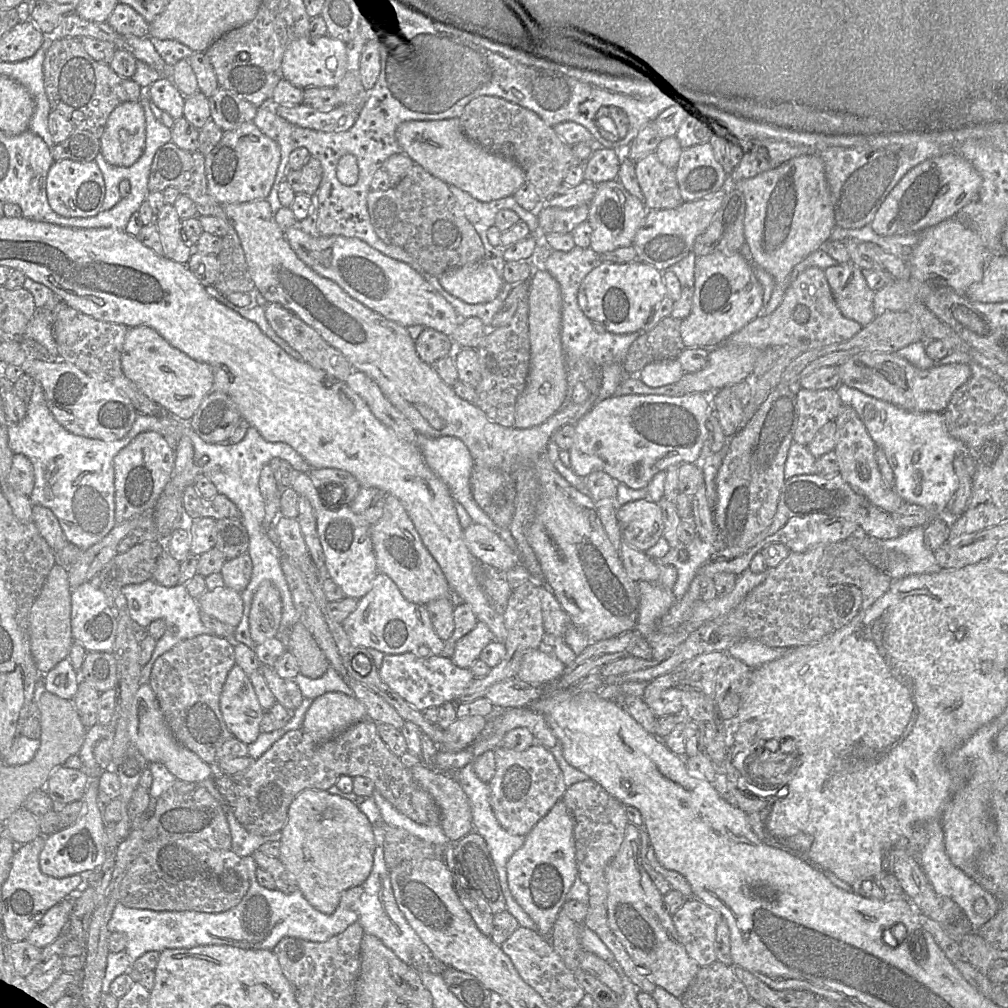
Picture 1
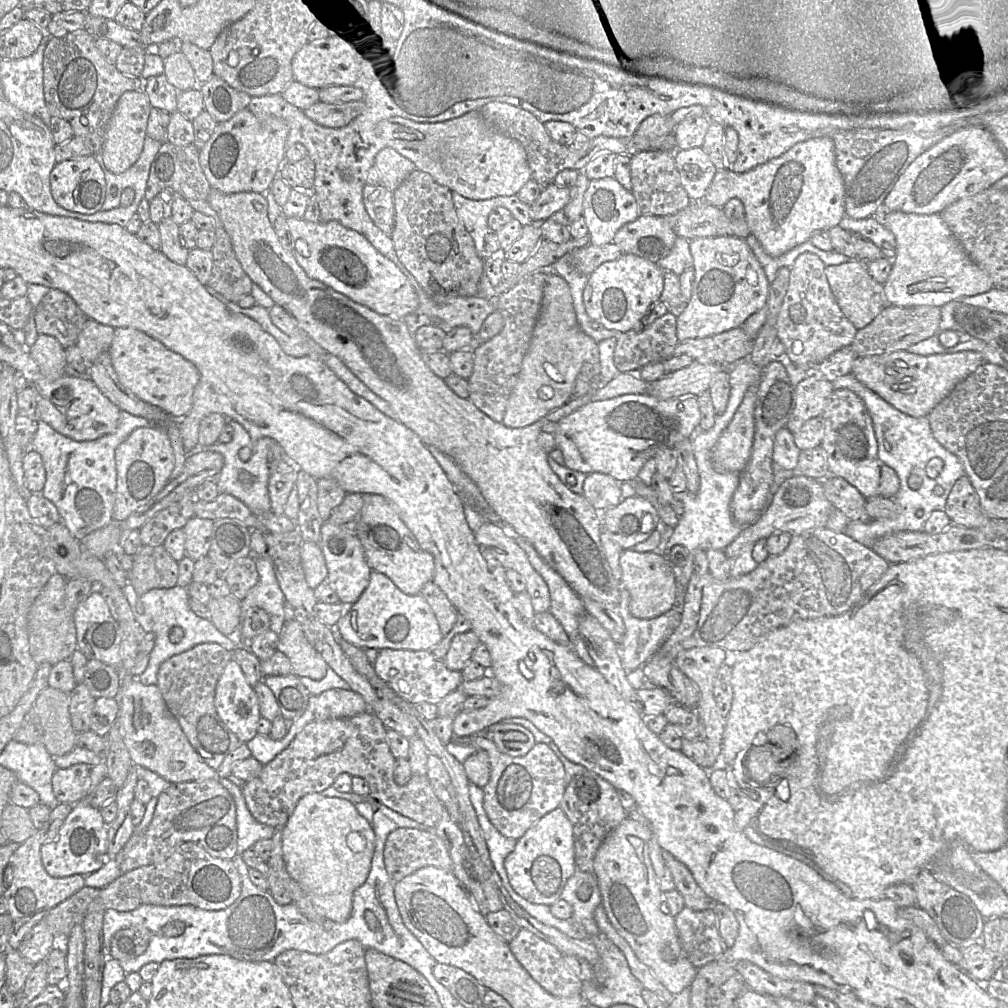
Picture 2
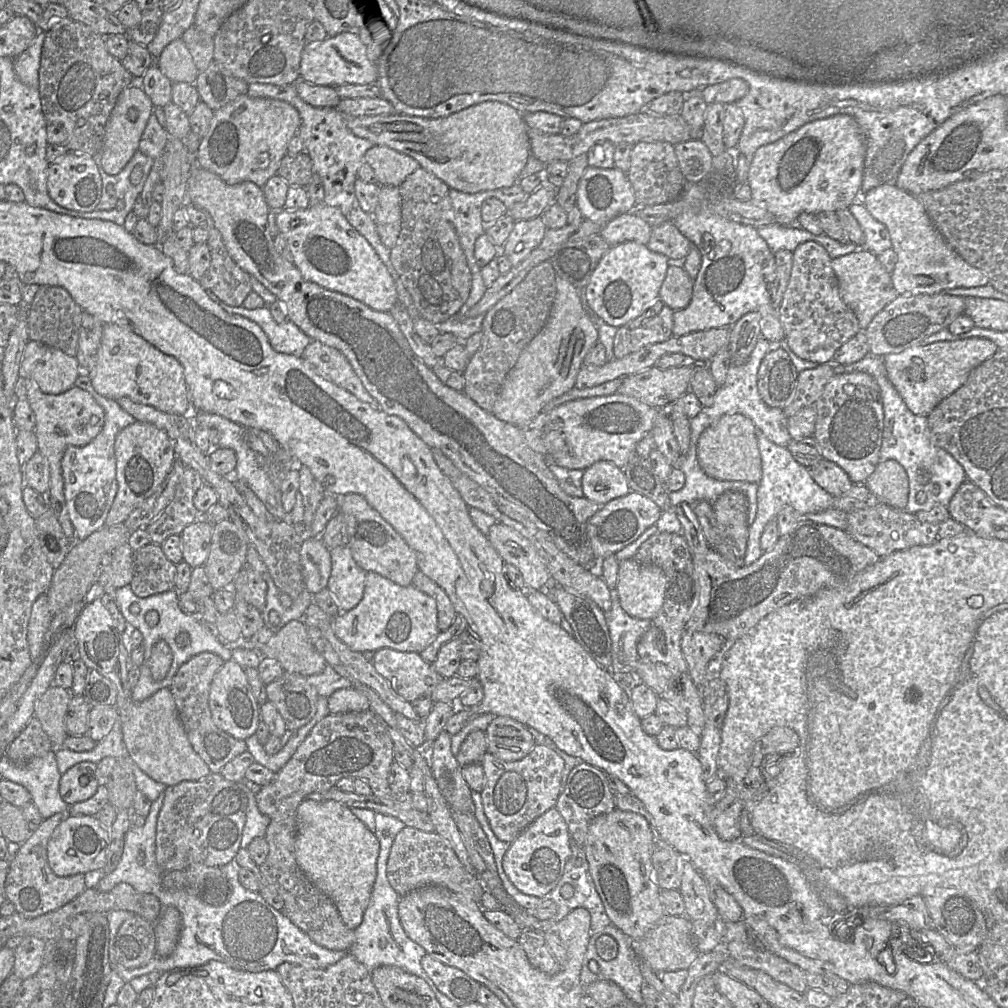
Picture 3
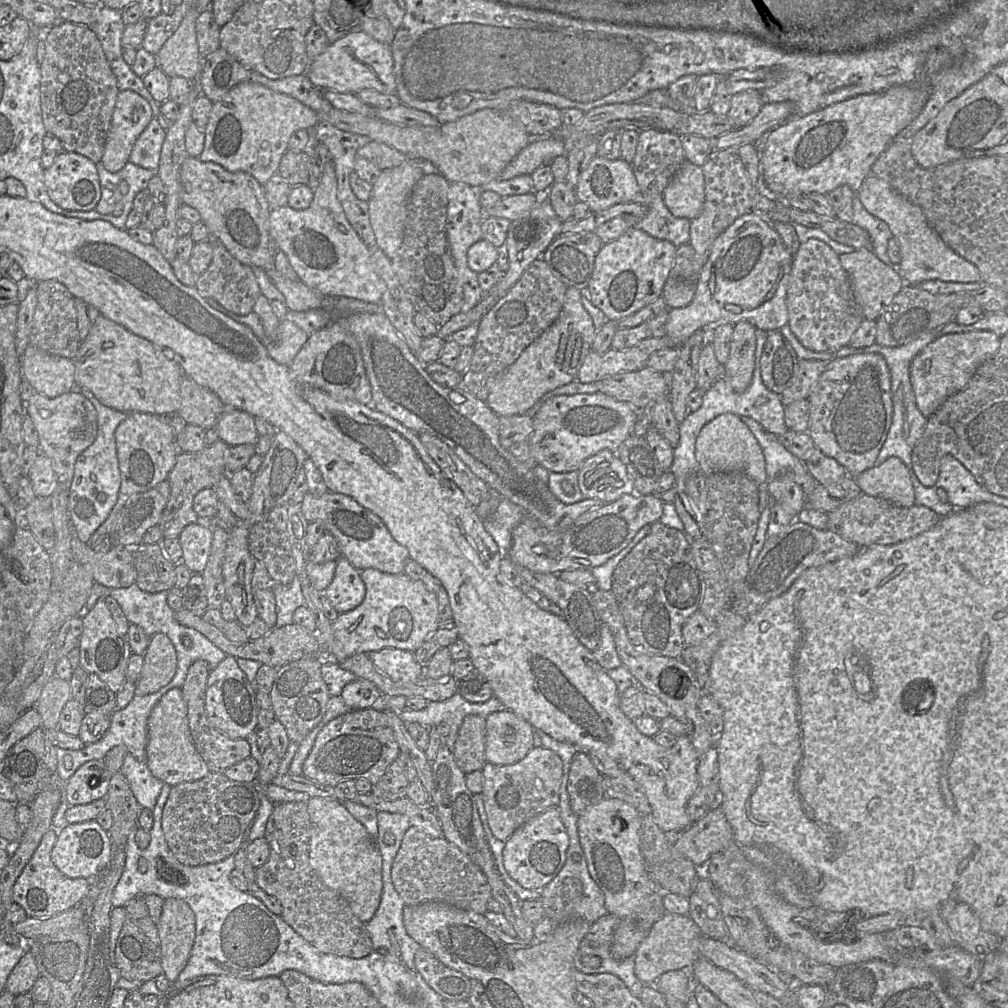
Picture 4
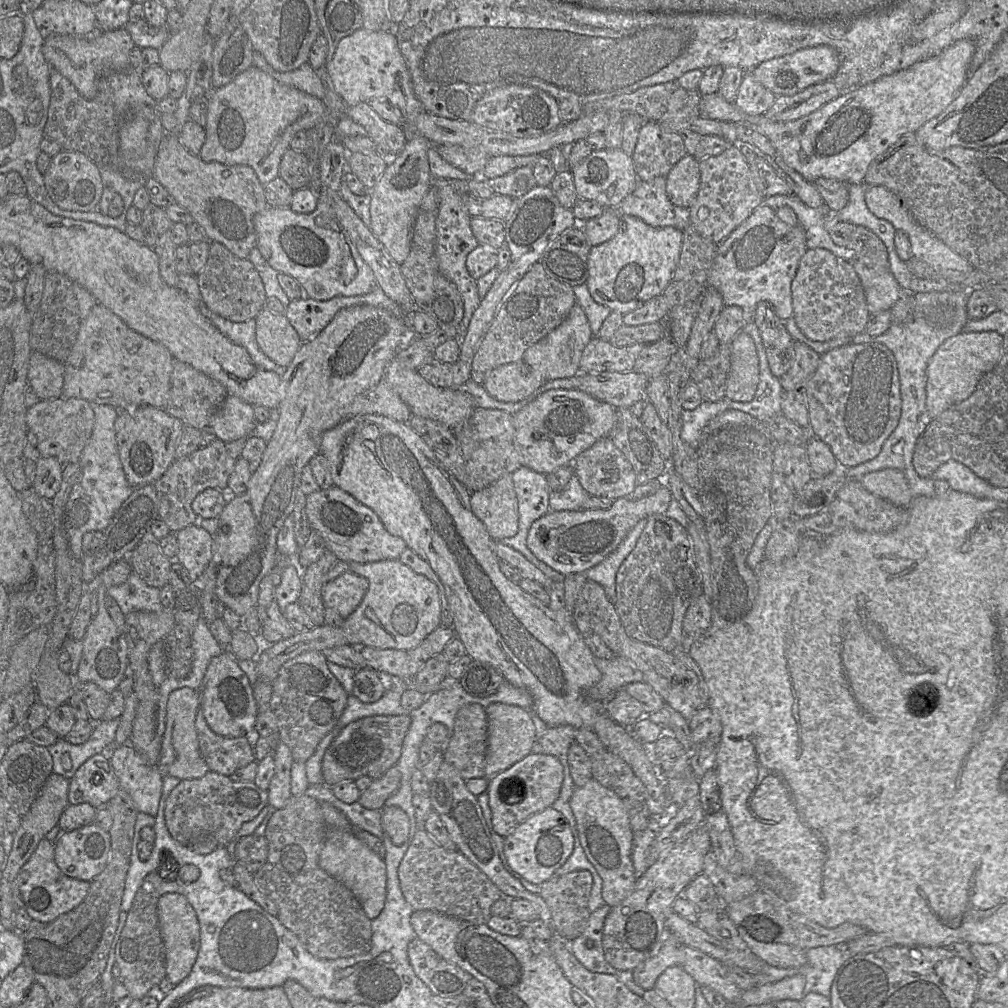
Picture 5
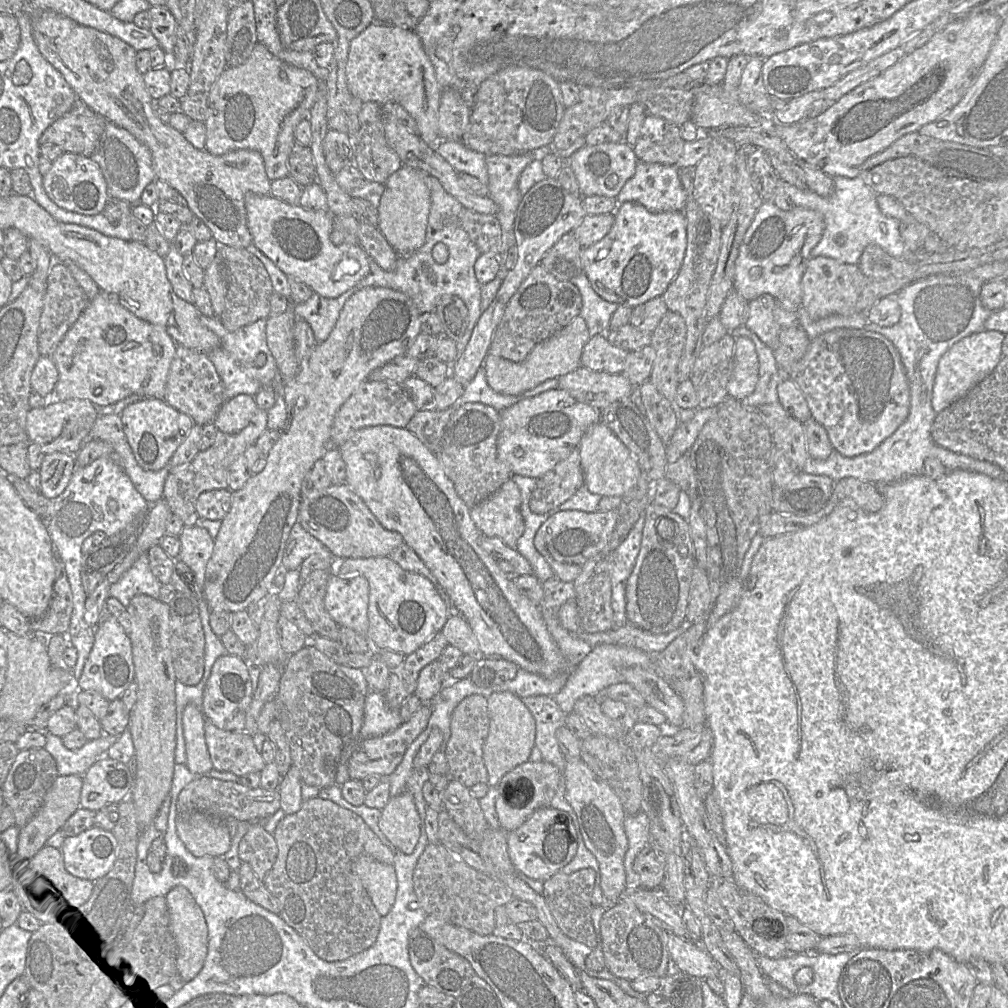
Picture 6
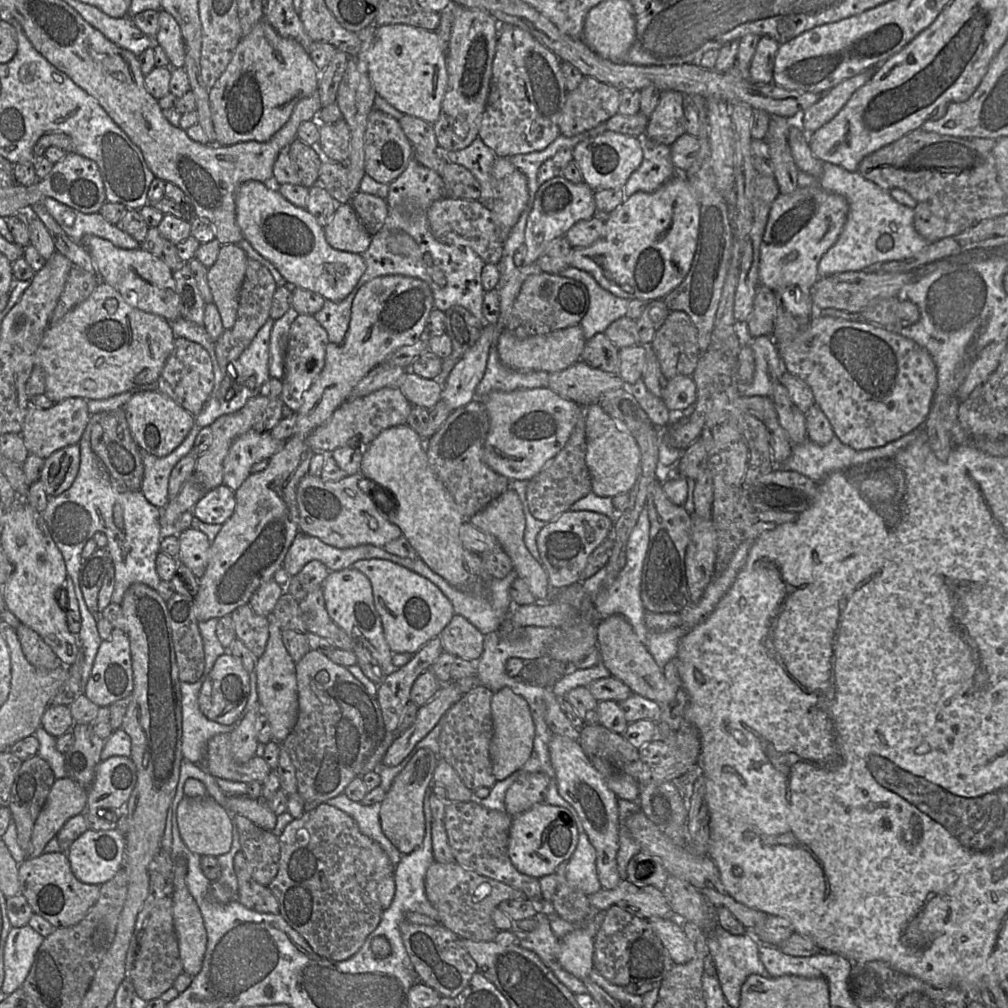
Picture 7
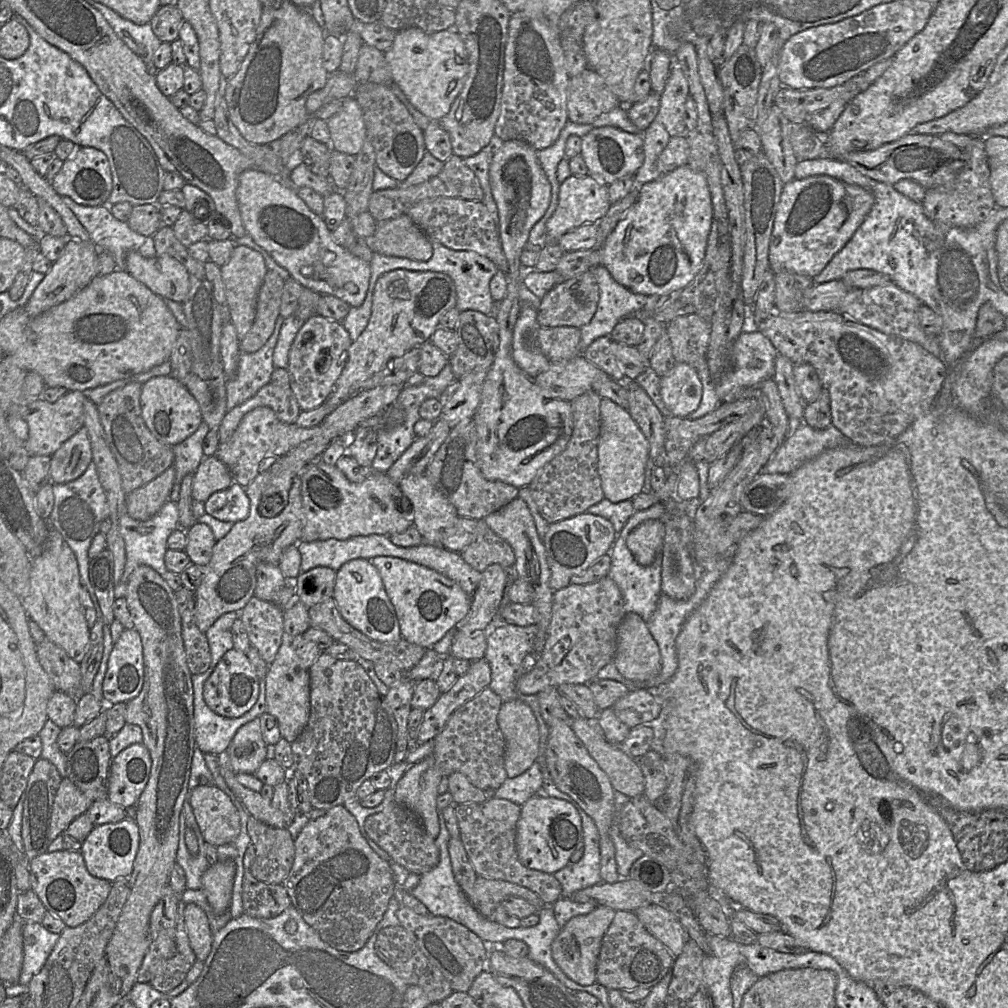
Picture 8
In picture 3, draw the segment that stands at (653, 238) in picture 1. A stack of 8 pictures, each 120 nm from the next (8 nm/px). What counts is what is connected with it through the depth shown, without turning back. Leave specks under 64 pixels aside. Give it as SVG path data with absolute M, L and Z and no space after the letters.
M633 212L615 216L602 226L599 235L610 245L635 241L647 245L652 232L650 226Z

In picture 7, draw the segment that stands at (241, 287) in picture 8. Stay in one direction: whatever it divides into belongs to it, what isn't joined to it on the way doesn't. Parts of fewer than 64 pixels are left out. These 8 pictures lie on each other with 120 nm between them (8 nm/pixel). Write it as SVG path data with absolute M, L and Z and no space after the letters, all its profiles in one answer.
M236 244L220 247L215 263L208 268L207 282L223 328L231 329L236 321L239 293L247 269L248 256Z

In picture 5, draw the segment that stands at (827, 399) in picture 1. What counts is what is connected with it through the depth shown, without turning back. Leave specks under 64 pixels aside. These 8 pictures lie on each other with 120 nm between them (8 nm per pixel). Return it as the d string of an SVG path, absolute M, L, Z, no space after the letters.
M795 341L792 366L780 378L780 385L783 391L802 390L816 371L820 356L803 342Z

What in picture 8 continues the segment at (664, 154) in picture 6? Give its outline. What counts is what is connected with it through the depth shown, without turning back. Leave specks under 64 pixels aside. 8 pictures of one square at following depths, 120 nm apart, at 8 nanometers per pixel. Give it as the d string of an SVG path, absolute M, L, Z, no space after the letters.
M674 64L660 94L659 110L655 117L670 137L687 135L684 124L684 103L688 98L688 83L681 68Z

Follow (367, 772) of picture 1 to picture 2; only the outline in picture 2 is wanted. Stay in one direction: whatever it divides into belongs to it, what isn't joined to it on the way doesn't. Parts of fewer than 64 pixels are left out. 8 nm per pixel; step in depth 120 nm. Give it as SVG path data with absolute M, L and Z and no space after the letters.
M370 710L347 718L313 720L289 746L265 764L259 775L241 787L247 807L260 823L281 829L298 801L306 794L321 793L332 786L338 775L347 773L364 778L373 799L428 828L435 828L444 811L428 777L412 775L405 785L394 781L396 758L390 751L387 728Z

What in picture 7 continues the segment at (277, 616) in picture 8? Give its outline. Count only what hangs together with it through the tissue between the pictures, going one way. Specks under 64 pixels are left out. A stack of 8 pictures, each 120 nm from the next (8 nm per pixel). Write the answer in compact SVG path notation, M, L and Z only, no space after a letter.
M248 603L236 608L231 617L237 638L255 658L259 658L265 651L269 636L268 617L256 614Z

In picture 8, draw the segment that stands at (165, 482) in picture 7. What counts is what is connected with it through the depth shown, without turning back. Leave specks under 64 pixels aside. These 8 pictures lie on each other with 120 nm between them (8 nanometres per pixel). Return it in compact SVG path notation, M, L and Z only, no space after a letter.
M201 423L198 429L182 441L172 446L174 453L175 482L169 500L177 502L180 496L180 487L186 475L194 475L200 463L206 457L203 454L203 441L209 432L208 425Z

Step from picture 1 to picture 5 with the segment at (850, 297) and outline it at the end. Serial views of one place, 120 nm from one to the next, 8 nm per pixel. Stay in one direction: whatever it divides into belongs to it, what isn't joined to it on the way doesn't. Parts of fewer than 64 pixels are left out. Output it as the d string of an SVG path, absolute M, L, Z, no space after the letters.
M857 257L851 262L861 281L870 314L890 310L901 296L902 289L891 271L878 273Z

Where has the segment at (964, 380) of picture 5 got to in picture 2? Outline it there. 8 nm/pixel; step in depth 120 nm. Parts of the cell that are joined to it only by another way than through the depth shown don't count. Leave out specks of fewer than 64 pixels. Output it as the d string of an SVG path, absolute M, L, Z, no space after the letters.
M907 350L857 357L851 374L899 411L913 416L928 416L955 386L984 363L981 353L961 351L951 354L922 356Z

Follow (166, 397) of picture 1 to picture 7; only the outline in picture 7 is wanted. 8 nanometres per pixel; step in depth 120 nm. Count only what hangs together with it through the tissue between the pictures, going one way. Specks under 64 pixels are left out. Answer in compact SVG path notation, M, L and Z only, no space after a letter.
M100 281L90 296L60 321L49 325L35 354L35 366L45 373L45 395L54 403L70 397L103 400L157 382L173 349L171 322L129 305L111 285Z

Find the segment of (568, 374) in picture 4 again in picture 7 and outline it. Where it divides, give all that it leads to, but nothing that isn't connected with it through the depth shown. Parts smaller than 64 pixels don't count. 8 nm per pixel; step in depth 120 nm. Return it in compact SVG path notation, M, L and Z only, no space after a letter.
M580 324L524 339L505 329L498 338L497 350L501 363L512 370L553 373L579 361L586 341Z

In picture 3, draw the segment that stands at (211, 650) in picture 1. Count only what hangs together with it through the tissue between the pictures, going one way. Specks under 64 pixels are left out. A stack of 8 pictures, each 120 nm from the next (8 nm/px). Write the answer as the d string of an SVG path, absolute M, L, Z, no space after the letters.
M212 652L194 655L179 667L169 687L187 738L194 751L208 765L211 773L220 773L228 762L247 751L245 740L236 739L220 729L214 723L210 712L210 685L224 662L220 656Z

